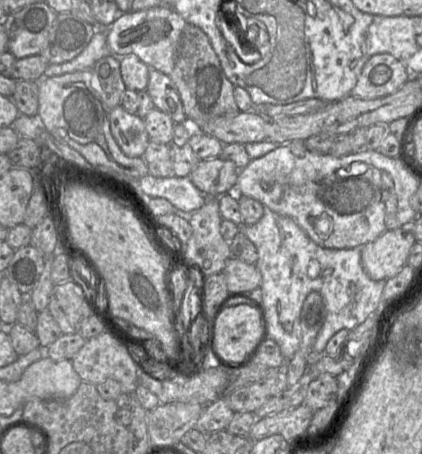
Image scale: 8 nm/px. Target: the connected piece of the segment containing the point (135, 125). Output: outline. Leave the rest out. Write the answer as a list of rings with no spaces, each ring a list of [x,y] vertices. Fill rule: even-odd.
[[[122,105],[109,112],[111,133],[128,157],[141,157],[150,142],[144,118],[127,112]]]

